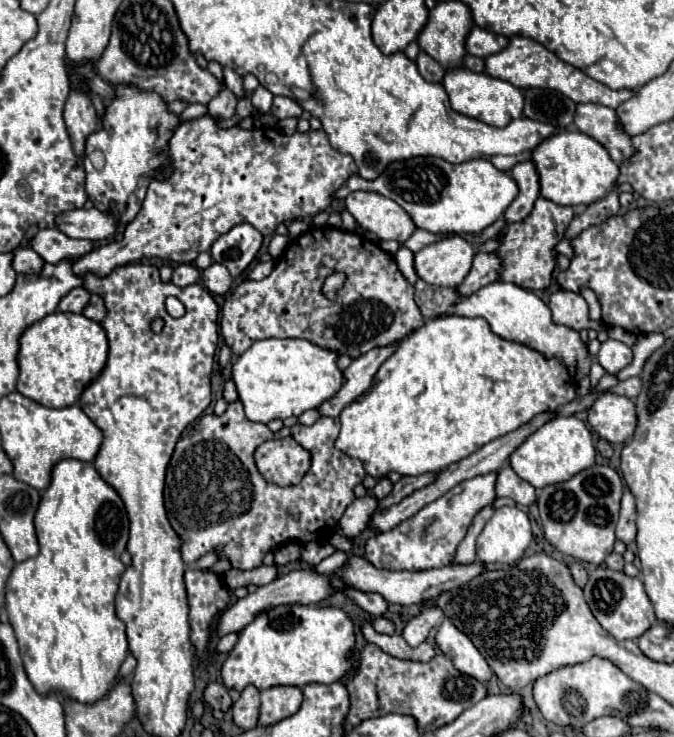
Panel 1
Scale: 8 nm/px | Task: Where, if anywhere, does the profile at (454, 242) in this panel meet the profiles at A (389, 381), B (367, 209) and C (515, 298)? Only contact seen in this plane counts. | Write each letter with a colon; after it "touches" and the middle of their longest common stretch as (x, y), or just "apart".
A: apart
B: apart
C: touches (436, 284)

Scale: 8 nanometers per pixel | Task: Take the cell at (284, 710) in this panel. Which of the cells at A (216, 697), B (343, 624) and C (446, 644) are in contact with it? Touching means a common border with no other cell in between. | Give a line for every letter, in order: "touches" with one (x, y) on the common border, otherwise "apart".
A: apart
B: touches (282, 685)
C: apart

